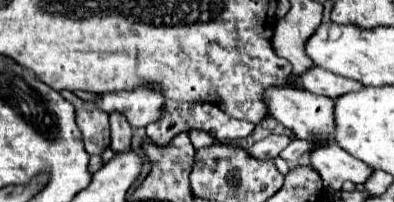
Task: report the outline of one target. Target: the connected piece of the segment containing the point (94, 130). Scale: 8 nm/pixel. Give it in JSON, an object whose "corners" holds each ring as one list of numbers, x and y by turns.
{"corners":[[63,90,63,98,75,102,77,106,77,126,83,132,83,142,87,148,87,154,103,154,105,148,111,146,109,136,109,116,101,110,97,110,91,102,79,100,75,94]]}

